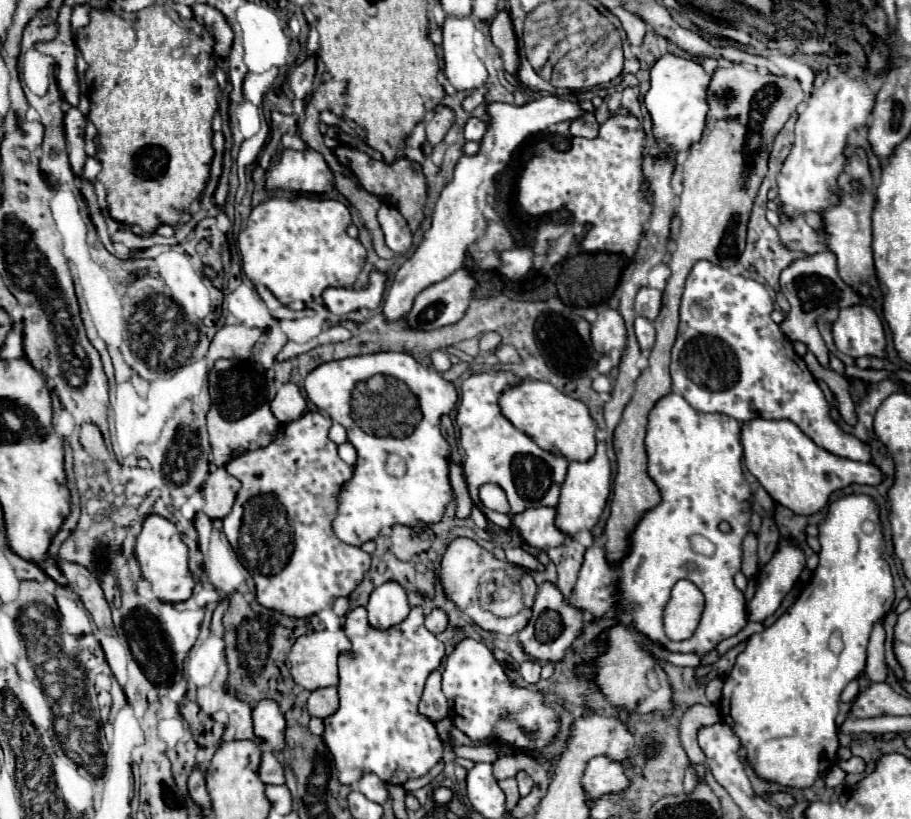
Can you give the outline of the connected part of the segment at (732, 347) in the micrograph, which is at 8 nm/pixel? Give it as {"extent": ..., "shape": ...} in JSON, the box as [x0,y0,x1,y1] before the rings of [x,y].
{"extent":[671,261,871,463],"shape":[[[699,261],[687,281],[681,299],[679,313],[679,333],[671,351],[671,379],[673,391],[681,393],[691,407],[703,413],[723,413],[739,423],[745,423],[747,417],[759,415],[763,419],[789,419],[793,421],[815,445],[829,451],[831,455],[845,457],[851,461],[869,463],[871,447],[859,441],[855,435],[845,433],[831,417],[829,403],[823,397],[817,381],[809,373],[805,361],[795,353],[793,343],[781,331],[777,323],[771,319],[773,301],[767,289],[743,275],[735,275],[729,269],[713,265],[709,261]]]}

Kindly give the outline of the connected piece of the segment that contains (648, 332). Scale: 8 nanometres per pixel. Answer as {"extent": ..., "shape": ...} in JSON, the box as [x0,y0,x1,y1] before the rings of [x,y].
{"extent":[635,317,655,349],"shape":[[[637,317],[635,319],[635,335],[637,335],[637,341],[641,345],[641,349],[651,349],[653,343],[655,343],[655,327],[649,319],[645,317]]]}

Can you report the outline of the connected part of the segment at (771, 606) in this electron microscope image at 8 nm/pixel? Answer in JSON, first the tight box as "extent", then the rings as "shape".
{"extent":[749,539,805,621],"shape":[[[783,539],[775,557],[761,567],[755,597],[749,603],[749,621],[763,621],[773,615],[783,597],[793,589],[805,567],[805,555],[791,541]]]}

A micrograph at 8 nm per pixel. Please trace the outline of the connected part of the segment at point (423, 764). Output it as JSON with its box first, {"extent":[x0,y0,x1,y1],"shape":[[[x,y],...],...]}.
{"extent":[321,607,445,785],"shape":[[[355,607],[345,617],[343,631],[351,641],[351,651],[341,653],[339,657],[339,709],[325,719],[325,731],[321,735],[335,759],[339,781],[343,785],[355,785],[367,773],[375,773],[385,783],[403,785],[407,779],[423,777],[443,759],[443,741],[435,725],[417,711],[425,679],[445,657],[443,643],[425,629],[423,619],[425,615],[421,607],[411,607],[407,619],[391,629],[371,627],[365,607]]]}

